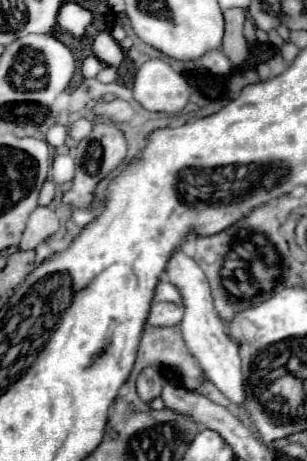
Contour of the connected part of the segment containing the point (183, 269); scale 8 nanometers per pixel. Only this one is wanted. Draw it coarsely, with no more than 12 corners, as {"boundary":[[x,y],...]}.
{"boundary":[[181,249],[163,279],[181,291],[181,333],[209,379],[241,405],[237,345],[203,271]]}

